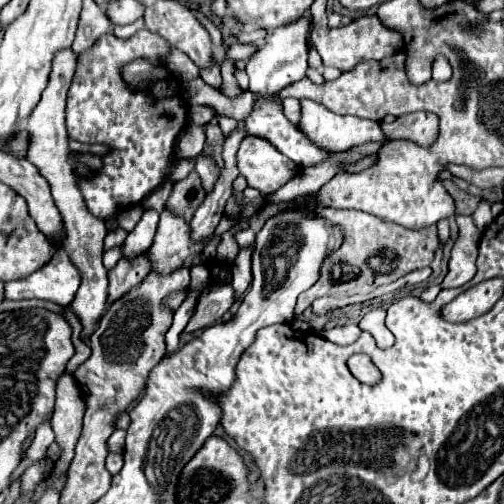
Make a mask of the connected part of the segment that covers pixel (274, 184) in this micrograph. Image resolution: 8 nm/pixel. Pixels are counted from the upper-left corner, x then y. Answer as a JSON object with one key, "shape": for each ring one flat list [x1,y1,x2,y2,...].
{"shape":[[248,136,238,150,238,170,248,180,248,186,258,188,262,194,270,194,282,188,298,172,292,160,284,158,268,140]]}

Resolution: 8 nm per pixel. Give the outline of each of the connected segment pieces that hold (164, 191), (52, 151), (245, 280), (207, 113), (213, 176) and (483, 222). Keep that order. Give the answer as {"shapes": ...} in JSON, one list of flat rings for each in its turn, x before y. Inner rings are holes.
{"shapes":[[[170,181,163,183,161,186,152,191,146,197,141,205,144,209,154,208,157,212,161,213,165,208,165,202,169,198,172,191,173,184]],[[71,48,60,50,54,56,52,62,52,74,46,90,42,92,40,104,32,110,30,120,26,130,30,132,30,148,28,148,28,160,38,168,38,172,50,182,54,202,64,218,64,228,66,228,66,240,64,240,64,250,68,252,70,260,80,268,82,272,82,284,76,292,74,302,70,304,72,312,78,316,82,322,82,338,90,342,92,330,96,332,102,314,106,312,108,304,108,272,102,264,102,254,104,254,104,236,106,236,106,226,102,220,96,220,90,216,84,196,80,196,78,188,78,178,74,174,74,166,70,162,70,146,68,146,68,134,66,134,66,124,64,124,64,108,66,108,66,92,70,88,75,70,77,58]],[[244,248,240,250,240,254,236,256,234,264,232,264,232,288,234,288,234,294,236,294,236,300,240,296,244,296,244,292,248,290,250,286,250,258,252,258,252,248]],[[191,106,188,110,188,122,190,124,205,125,214,117,214,109,210,106]],[[198,154,196,156,196,172,200,174,200,178,202,178,202,186,206,188,206,192,210,192,212,190,212,186,214,186,214,182,218,180,218,176,220,176,220,168,218,168,218,164,210,158,210,156,204,156,204,154]],[[480,202,478,204,478,208,474,210,474,214,472,214,472,218,474,218,474,222,476,222,476,226,480,228,480,230,484,230,492,220,494,220,494,216,492,216,492,212,490,212,490,204,488,202]]]}

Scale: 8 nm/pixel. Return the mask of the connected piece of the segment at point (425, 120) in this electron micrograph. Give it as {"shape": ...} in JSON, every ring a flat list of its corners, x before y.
{"shape":[[412,112,396,118,392,124,380,122,382,132,396,140,396,138,406,138,412,140,420,146,428,146,436,142,438,136,438,116,432,112]]}

